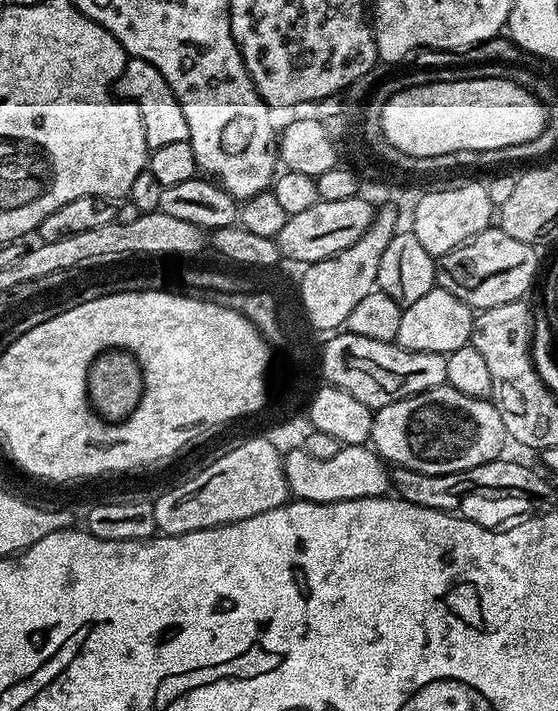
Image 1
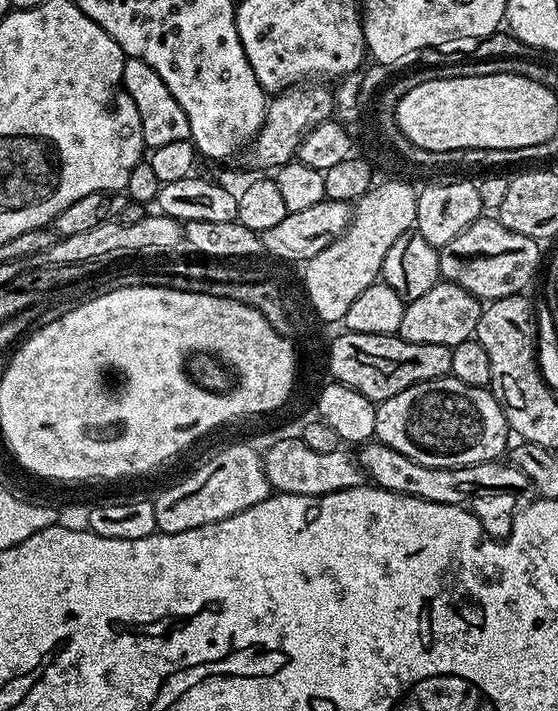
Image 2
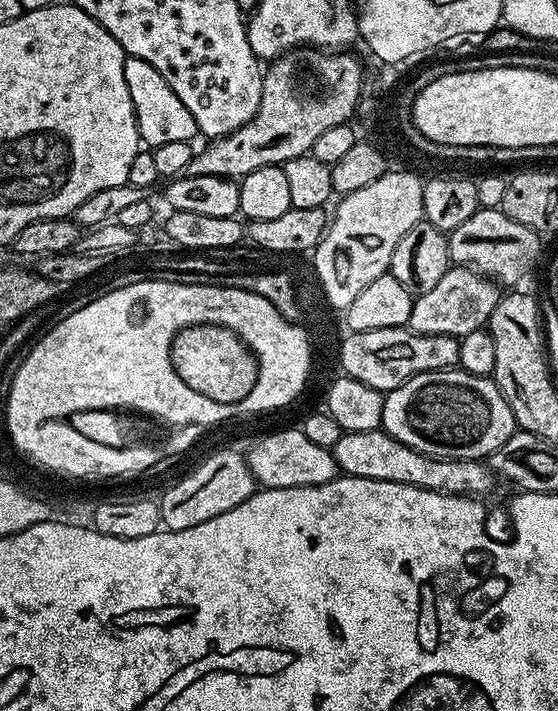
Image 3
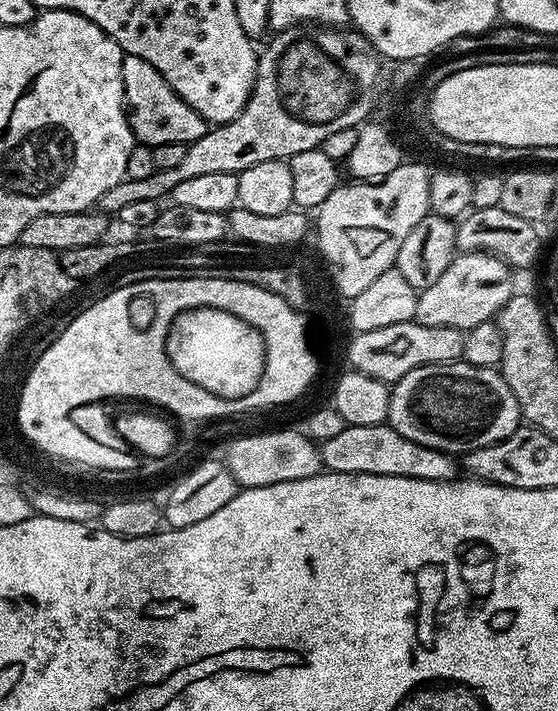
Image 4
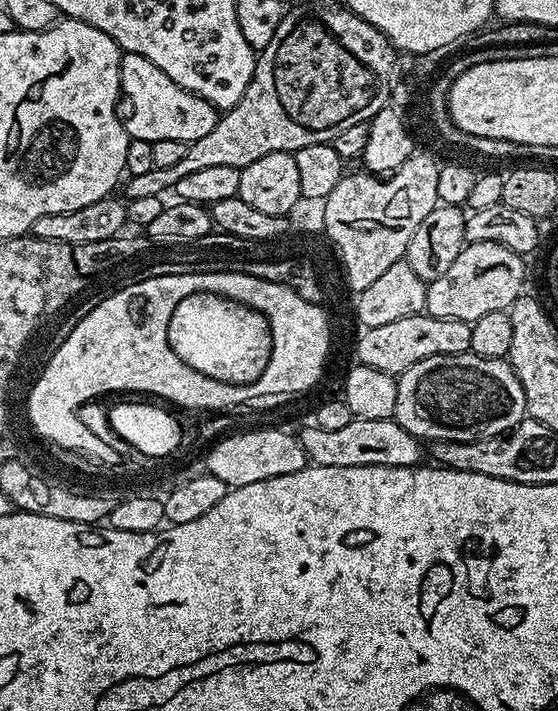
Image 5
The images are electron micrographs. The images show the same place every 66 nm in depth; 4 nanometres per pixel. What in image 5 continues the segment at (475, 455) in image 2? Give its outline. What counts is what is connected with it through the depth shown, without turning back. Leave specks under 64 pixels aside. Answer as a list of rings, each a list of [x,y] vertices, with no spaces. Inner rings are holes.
[[[472,351],[422,358],[422,362],[414,362],[414,366],[400,373],[396,385],[398,386],[398,406],[394,418],[411,436],[421,442],[437,440],[474,442],[491,436],[504,436],[520,425],[528,410],[522,382],[518,382],[507,359],[482,358]]]

